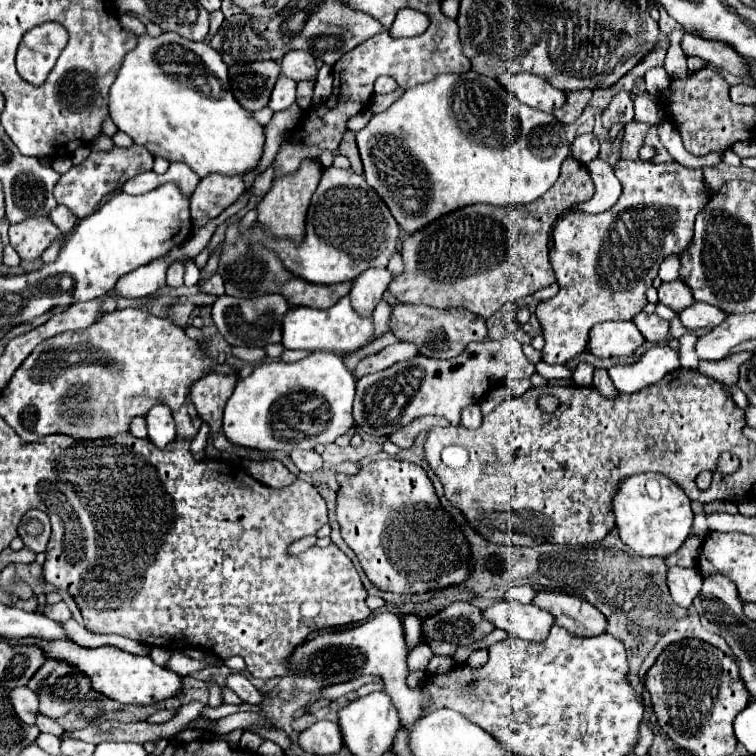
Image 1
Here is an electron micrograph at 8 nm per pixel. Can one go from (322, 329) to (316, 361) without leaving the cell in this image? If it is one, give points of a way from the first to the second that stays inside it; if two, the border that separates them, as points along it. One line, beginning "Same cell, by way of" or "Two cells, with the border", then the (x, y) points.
Two cells, with the border (310, 353), (316, 351), (327, 351), (343, 355)

